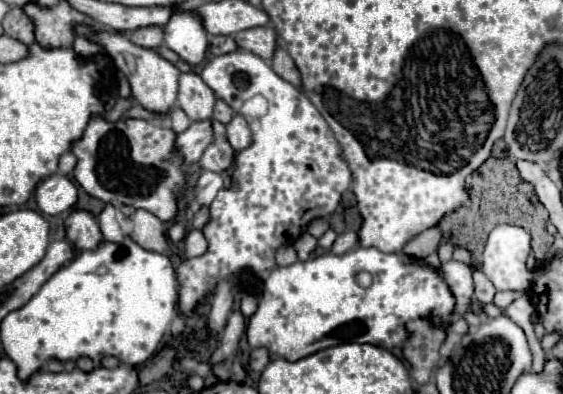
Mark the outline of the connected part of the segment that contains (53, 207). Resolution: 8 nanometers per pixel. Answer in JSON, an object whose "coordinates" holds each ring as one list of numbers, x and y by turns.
{"coordinates":[[51,175,43,179,35,191,37,205,47,215,59,215,69,211,77,203,77,189,65,175]]}

